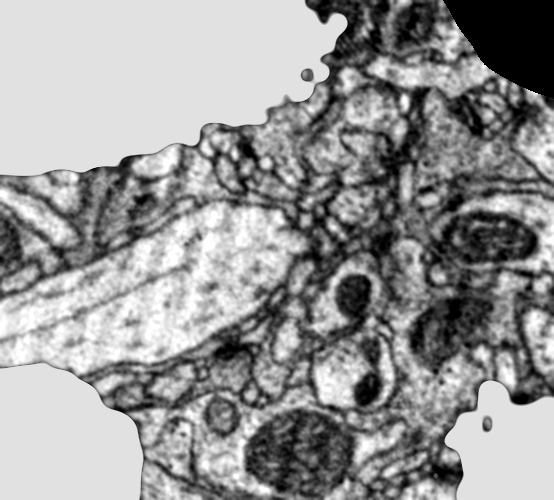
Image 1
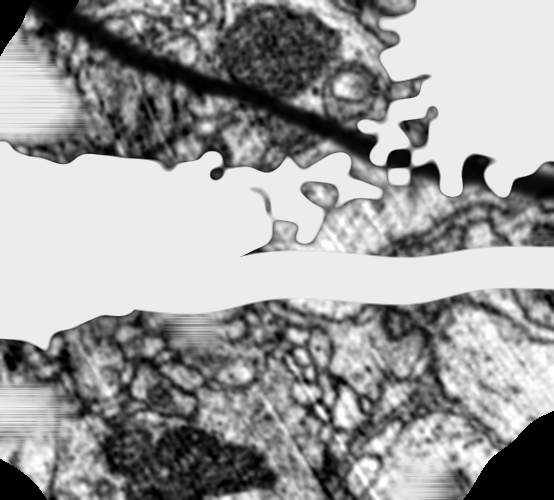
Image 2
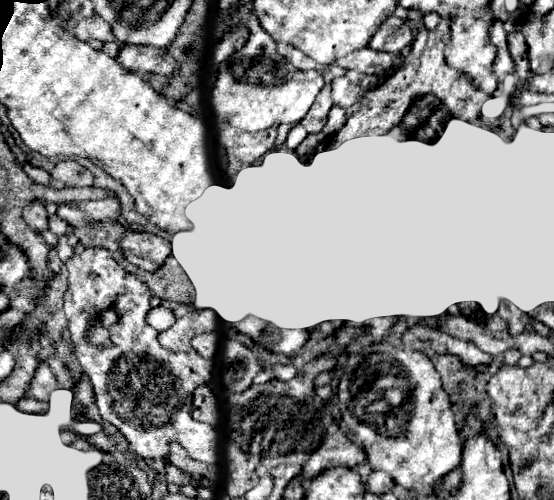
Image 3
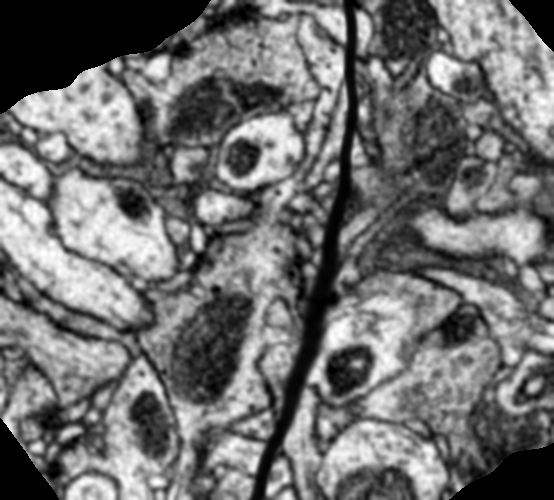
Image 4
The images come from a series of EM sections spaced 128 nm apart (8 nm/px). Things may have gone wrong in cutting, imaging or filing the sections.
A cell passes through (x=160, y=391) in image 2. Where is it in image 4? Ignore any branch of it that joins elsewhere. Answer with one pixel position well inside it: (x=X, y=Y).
(x=261, y=425)

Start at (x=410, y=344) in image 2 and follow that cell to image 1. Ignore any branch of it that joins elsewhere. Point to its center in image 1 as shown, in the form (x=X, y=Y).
(x=131, y=203)

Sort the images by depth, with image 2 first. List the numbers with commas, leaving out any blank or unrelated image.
2, 1, 3, 4

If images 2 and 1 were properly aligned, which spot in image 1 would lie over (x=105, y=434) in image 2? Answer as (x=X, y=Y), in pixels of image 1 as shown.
(x=430, y=47)

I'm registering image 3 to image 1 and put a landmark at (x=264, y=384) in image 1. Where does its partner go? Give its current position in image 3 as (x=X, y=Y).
(x=182, y=318)

